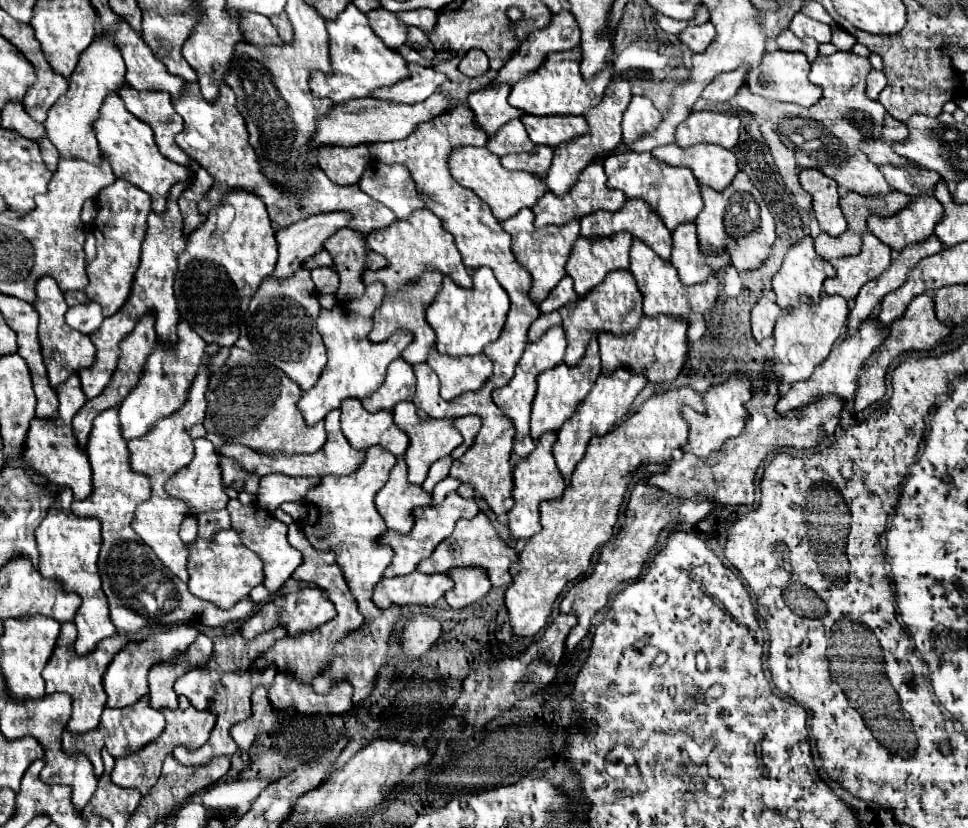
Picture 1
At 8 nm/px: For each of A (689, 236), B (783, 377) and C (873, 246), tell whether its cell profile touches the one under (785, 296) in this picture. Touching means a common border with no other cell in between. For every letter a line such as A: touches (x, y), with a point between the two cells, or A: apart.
A: apart
B: touches (816, 304)
C: touches (829, 277)

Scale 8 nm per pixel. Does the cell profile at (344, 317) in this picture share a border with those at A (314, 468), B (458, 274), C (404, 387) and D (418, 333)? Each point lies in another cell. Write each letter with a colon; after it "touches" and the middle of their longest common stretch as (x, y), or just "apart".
A: touches (330, 412)
B: touches (380, 285)
C: touches (383, 379)
D: touches (391, 335)

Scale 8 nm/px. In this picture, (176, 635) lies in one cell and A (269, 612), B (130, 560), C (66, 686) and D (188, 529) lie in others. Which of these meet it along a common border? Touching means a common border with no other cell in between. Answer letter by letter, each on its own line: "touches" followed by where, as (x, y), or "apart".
A: apart
B: touches (172, 626)
C: touches (104, 672)
D: apart

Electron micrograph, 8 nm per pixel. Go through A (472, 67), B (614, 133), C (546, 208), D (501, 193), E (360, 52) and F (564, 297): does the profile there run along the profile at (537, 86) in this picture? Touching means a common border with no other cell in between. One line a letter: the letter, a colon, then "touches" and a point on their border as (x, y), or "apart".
A: apart
B: touches (599, 101)
C: apart
D: apart
E: apart
F: apart

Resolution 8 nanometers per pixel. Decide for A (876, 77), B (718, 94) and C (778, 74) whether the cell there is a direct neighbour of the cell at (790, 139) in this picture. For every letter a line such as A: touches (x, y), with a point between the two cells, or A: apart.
A: touches (866, 87)
B: touches (735, 93)
C: touches (791, 101)

